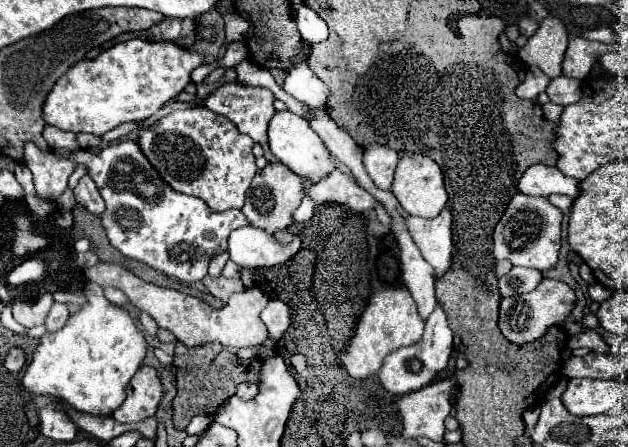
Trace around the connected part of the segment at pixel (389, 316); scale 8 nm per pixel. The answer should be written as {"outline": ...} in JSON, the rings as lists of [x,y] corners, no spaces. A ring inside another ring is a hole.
{"outline":[[[386,287],[370,295],[364,311],[356,321],[354,335],[350,337],[348,347],[340,355],[340,363],[348,371],[348,375],[356,379],[370,377],[380,369],[382,359],[390,351],[416,343],[422,337],[422,331],[424,331],[424,319],[420,317],[412,295],[404,287]]]}

